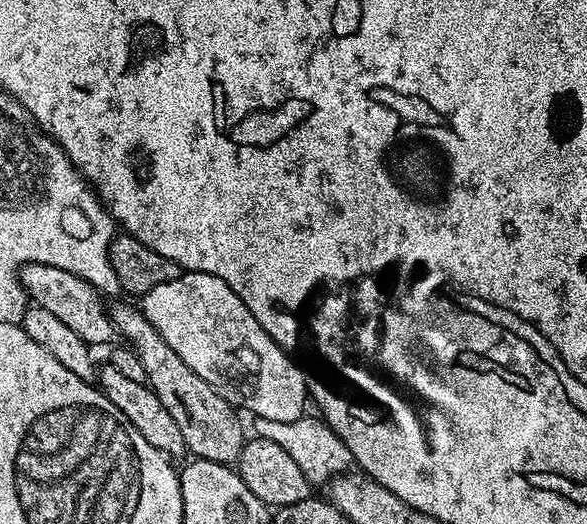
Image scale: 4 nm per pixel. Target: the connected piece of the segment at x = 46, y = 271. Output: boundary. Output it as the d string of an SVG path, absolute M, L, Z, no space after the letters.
M48 264L22 265L18 269L17 280L18 276L24 290L31 295L30 303L61 318L61 322L65 322L65 326L69 326L69 330L73 330L73 334L77 334L77 338L84 340L87 345L110 345L110 340L116 339L117 333L104 297L85 278L77 278L77 274L69 274L69 270L57 270L57 266Z

